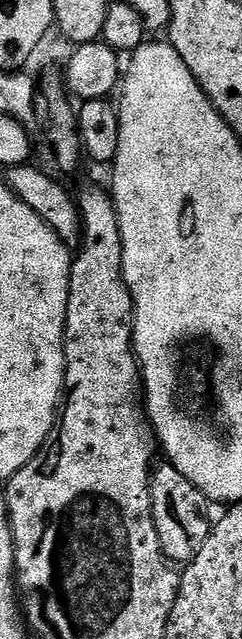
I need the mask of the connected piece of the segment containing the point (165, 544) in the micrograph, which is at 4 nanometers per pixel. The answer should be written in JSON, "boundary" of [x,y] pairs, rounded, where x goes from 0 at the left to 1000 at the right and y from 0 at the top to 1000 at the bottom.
{"boundary":[[[690,726],[649,728],[620,743],[620,765],[628,768],[628,806],[636,820],[653,826],[661,861],[698,879],[715,883],[773,883],[835,864],[835,851],[868,839],[884,822],[880,812],[860,812],[868,787],[851,775],[818,770],[736,732]]]}

